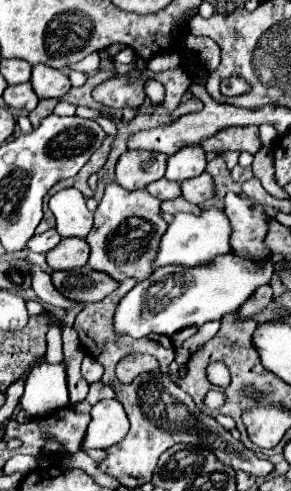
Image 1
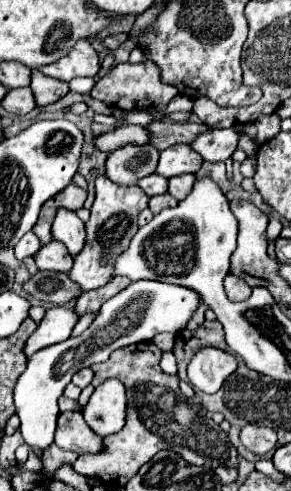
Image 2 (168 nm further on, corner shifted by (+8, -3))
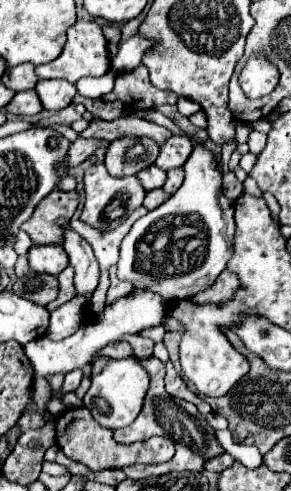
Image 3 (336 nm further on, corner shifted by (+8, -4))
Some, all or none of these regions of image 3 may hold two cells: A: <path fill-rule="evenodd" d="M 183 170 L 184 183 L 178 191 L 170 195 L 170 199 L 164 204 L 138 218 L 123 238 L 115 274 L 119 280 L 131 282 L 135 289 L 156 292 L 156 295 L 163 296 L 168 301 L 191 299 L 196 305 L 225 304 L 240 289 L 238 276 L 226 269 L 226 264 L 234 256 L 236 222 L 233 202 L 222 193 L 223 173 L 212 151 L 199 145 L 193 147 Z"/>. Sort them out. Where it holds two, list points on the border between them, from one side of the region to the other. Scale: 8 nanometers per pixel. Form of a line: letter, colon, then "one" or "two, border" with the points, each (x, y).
A: two, border (225, 269), (217, 276), (214, 283), (190, 298)

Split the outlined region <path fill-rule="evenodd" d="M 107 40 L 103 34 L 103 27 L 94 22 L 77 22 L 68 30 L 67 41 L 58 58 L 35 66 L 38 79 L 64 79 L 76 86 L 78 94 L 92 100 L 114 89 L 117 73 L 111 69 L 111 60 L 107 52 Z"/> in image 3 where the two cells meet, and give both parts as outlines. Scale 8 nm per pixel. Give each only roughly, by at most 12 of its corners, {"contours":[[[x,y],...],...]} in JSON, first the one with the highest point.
{"contours":[[[77,22],[38,79],[76,84],[111,69],[103,27]],[[108,69],[99,77],[76,82],[85,98],[101,99],[114,89],[117,73]]]}

